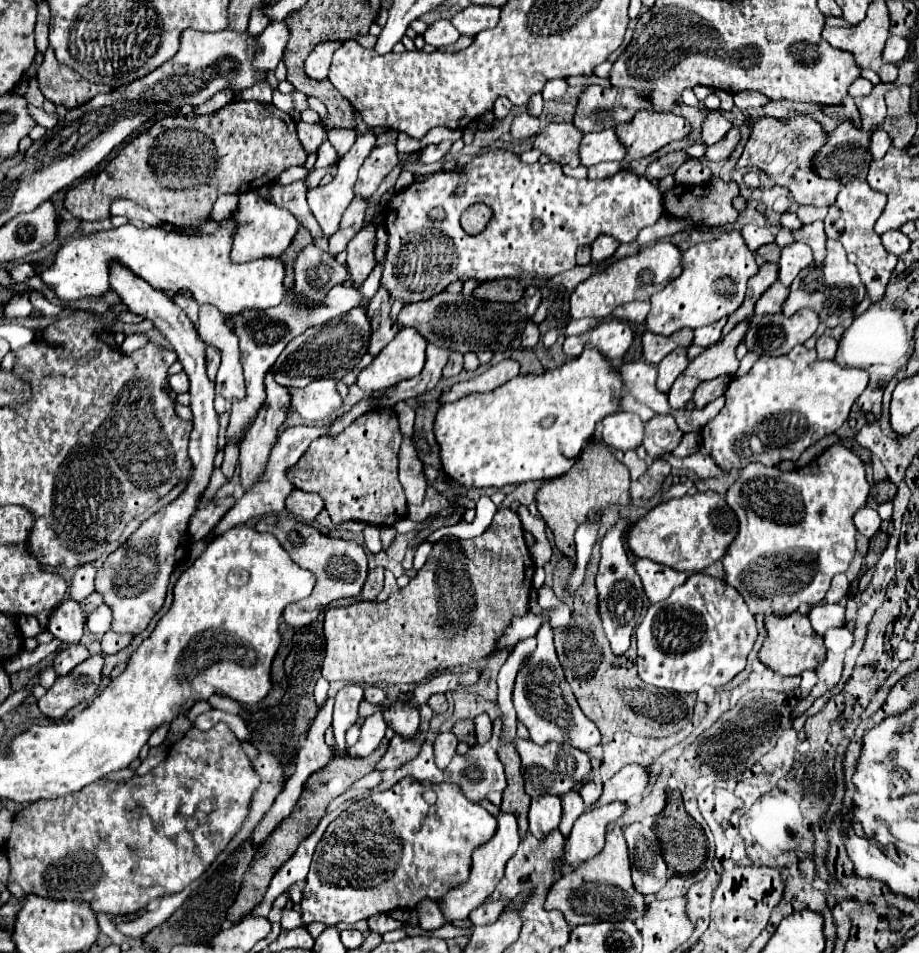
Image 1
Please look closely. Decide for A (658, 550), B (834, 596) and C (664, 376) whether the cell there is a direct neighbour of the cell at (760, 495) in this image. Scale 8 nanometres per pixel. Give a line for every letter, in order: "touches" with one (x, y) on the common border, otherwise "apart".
A: touches (738, 525)
B: touches (830, 584)
C: apart

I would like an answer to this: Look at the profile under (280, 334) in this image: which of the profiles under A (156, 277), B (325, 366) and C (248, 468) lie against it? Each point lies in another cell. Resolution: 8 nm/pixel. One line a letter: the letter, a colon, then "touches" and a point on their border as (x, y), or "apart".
A: touches (260, 310)
B: touches (314, 326)
C: touches (264, 400)

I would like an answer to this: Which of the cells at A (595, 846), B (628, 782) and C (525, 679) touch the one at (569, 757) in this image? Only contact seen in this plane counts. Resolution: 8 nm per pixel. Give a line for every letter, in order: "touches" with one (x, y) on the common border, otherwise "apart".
A: apart
B: apart
C: touches (559, 744)

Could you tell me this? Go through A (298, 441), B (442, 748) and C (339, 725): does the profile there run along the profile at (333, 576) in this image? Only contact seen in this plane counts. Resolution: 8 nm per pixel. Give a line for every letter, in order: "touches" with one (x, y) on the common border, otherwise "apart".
A: touches (265, 516)
B: apart
C: apart

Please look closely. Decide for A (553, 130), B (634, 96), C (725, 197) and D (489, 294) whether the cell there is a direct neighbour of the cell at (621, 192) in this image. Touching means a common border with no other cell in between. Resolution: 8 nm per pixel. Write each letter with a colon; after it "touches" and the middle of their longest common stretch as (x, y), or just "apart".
A: touches (556, 162)
B: apart
C: touches (662, 203)
D: touches (500, 278)

